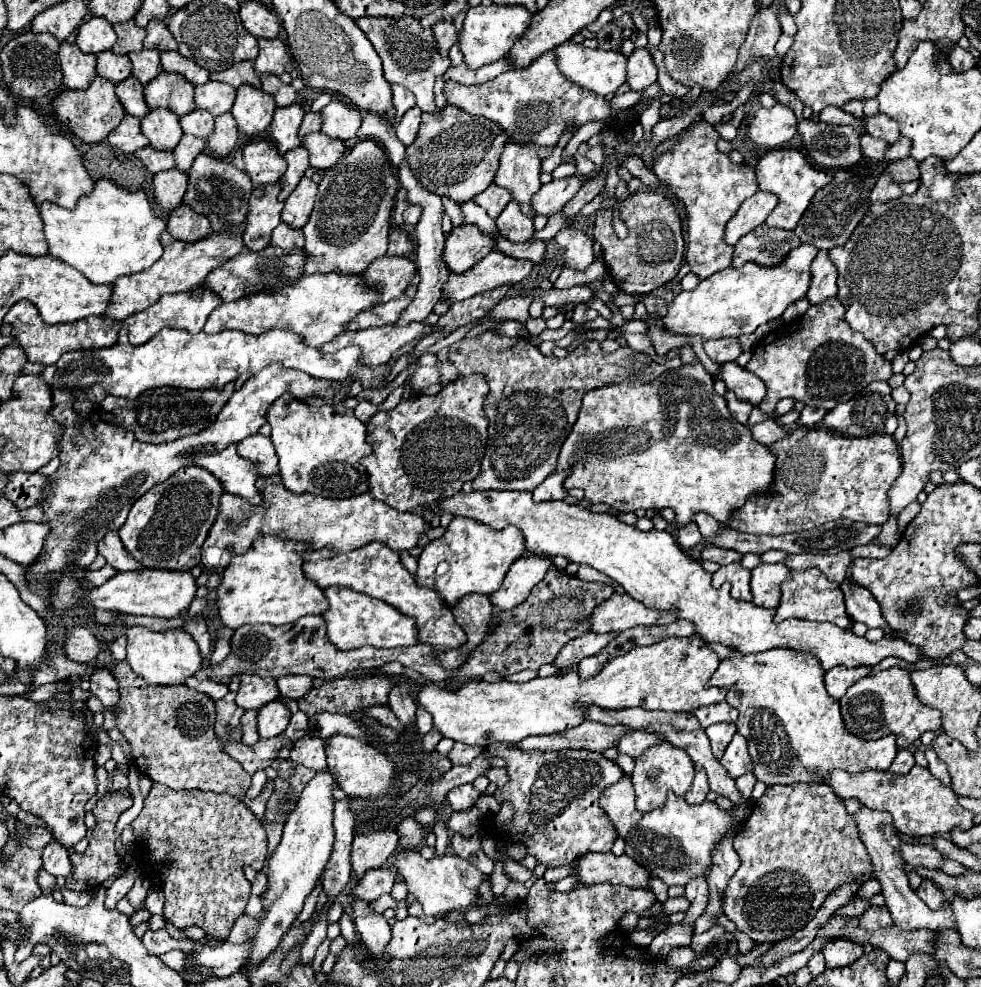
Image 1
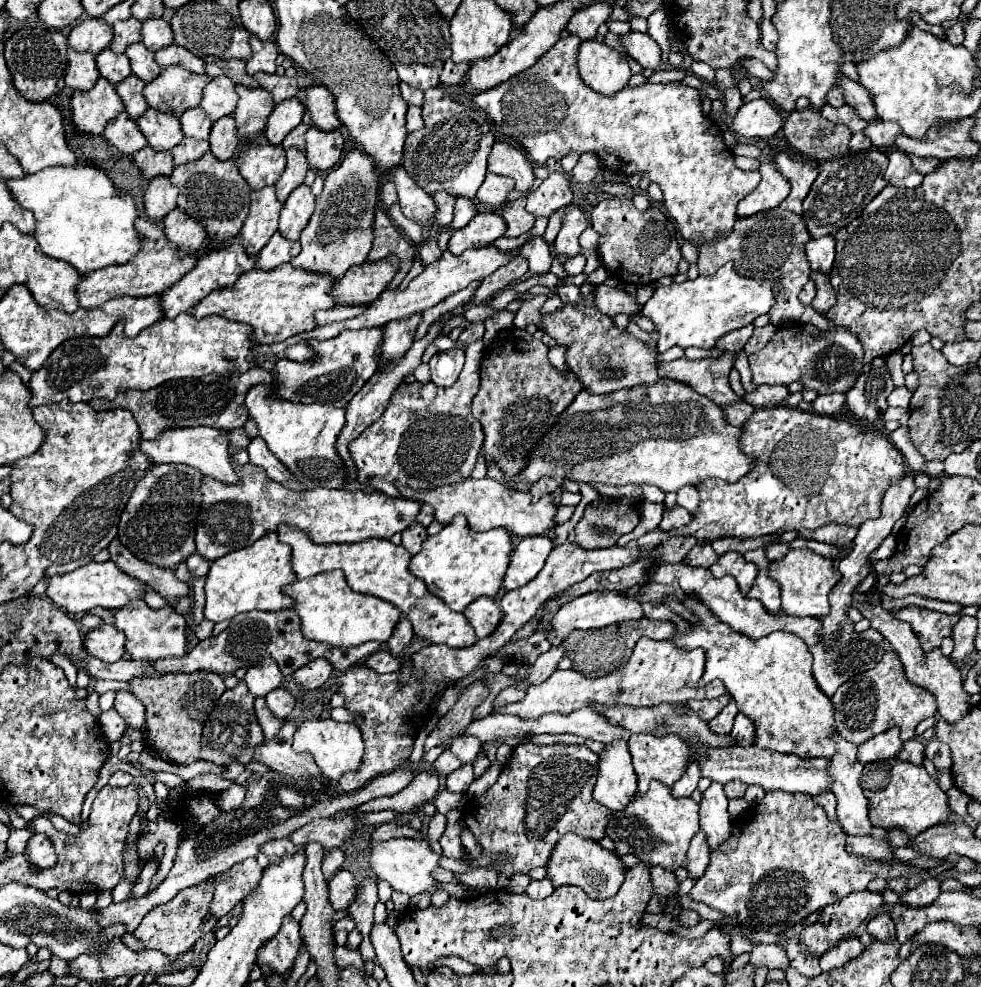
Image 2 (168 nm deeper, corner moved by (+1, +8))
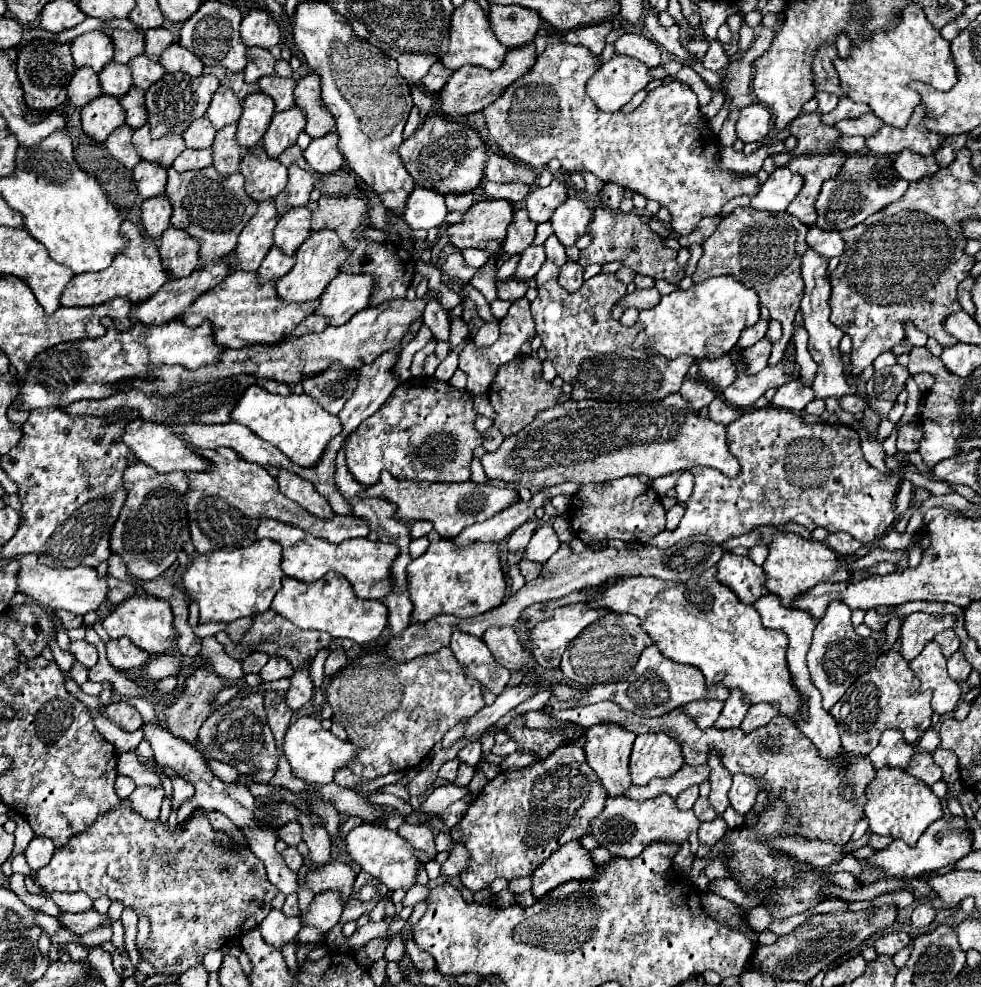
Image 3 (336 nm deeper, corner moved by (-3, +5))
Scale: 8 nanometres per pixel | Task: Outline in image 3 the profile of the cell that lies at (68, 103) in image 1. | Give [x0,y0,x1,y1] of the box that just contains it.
[82,94,124,142]

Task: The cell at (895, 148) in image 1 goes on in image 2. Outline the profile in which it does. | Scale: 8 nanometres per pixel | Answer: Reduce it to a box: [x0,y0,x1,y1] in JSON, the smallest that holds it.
[862,117,900,149]

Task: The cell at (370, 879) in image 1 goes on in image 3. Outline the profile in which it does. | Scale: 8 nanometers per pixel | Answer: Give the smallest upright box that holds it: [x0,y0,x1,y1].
[302,890,342,932]

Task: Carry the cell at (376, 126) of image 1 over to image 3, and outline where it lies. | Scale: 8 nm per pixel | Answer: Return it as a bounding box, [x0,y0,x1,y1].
[404,188,448,230]

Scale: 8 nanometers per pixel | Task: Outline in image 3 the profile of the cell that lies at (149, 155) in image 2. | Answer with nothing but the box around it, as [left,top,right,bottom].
[134,160,168,200]

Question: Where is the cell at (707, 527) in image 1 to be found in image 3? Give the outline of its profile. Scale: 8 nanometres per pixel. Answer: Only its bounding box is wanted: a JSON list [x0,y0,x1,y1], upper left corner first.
[676,472,694,504]

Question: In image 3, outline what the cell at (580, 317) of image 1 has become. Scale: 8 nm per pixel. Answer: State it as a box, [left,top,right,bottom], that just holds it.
[558,262,584,292]

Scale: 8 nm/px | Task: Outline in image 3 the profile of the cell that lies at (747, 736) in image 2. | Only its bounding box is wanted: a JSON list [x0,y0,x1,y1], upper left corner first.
[740,704,776,732]

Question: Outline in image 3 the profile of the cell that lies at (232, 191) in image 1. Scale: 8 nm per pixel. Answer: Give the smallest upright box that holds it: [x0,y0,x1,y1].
[166,166,258,262]

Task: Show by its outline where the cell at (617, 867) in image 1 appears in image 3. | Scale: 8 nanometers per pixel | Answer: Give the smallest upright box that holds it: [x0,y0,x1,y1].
[532,840,598,898]

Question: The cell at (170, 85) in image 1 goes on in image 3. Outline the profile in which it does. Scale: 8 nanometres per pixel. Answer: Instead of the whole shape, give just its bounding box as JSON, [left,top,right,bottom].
[146,72,220,138]

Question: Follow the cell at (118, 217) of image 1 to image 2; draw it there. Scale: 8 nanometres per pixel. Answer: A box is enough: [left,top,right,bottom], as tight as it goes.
[8,165,142,275]

